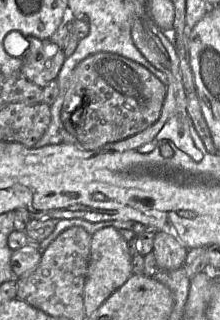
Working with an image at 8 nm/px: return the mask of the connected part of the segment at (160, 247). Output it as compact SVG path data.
M155 231L153 252L158 268L173 271L185 264L188 249L174 236L164 231Z

